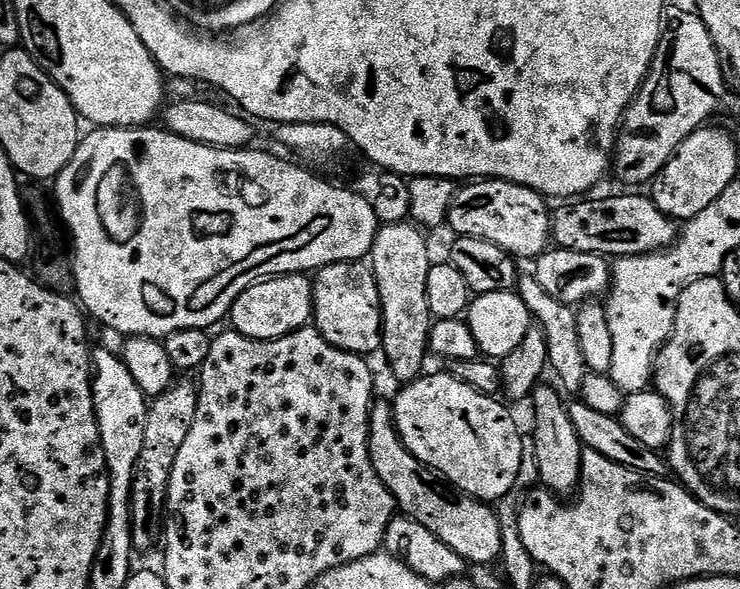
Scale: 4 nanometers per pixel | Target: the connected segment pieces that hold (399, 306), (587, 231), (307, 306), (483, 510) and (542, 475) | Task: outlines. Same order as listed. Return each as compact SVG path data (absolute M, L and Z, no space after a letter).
M412 222L385 224L377 227L370 253L382 310L382 356L388 359L388 368L401 385L419 380L425 371L424 356L429 355L428 335L434 323L430 302L426 302L426 274L430 274L434 260L428 257L428 240L423 235Z
M651 195L644 196L604 196L601 200L580 198L575 202L564 202L560 209L551 213L551 239L555 247L565 248L571 252L592 252L596 256L605 258L619 258L622 256L645 256L648 252L663 252L672 247L678 239L678 224L672 217L662 214L658 206L652 201Z
M304 274L274 276L251 284L232 303L231 327L246 338L273 340L305 327L312 320L312 280Z
M377 399L372 405L371 419L368 422L368 449L370 450L370 462L374 466L378 478L395 498L397 509L409 520L416 520L422 526L426 526L426 530L430 530L430 534L434 534L439 540L446 542L446 546L450 546L450 550L454 550L454 554L458 554L469 565L492 563L495 565L501 559L503 534L500 530L497 509L491 503L475 500L473 496L465 496L463 492L438 478L437 473L433 472L431 468L427 468L418 458L414 458L414 454L410 454L408 447L400 440L400 433L396 430L392 415L392 404L389 401Z
M541 382L531 394L530 405L532 404L533 412L530 437L535 445L539 483L557 497L568 498L580 487L582 458L586 449L580 443L576 431L572 429L572 422L566 411L566 400L563 400L565 397L555 387L553 388L548 382Z

